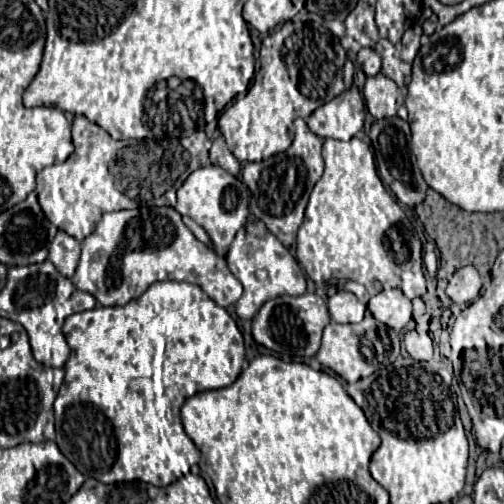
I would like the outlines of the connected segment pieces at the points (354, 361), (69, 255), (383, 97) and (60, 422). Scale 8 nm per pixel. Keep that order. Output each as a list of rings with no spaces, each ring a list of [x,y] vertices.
[[[365,304],[363,320],[357,324],[329,322],[323,330],[321,348],[315,354],[315,358],[323,366],[331,368],[333,372],[337,372],[347,382],[357,382],[357,380],[373,374],[379,368],[377,356],[365,358],[359,350],[359,338],[367,330],[376,329],[377,322],[373,317],[369,318],[366,315],[367,310],[367,304]]]
[[[59,230],[49,246],[49,260],[57,266],[57,270],[61,270],[61,274],[71,278],[77,268],[79,254],[81,254],[81,242]]]
[[[377,74],[369,76],[365,86],[363,86],[363,96],[367,110],[371,112],[373,118],[387,118],[387,116],[396,116],[397,110],[401,105],[398,100],[400,88],[391,78]]]
[[[155,282],[139,296],[139,300],[135,298],[125,306],[95,306],[93,310],[71,314],[63,324],[63,334],[67,338],[69,348],[71,348],[71,356],[65,362],[65,380],[63,380],[61,390],[59,390],[55,404],[53,404],[53,408],[55,408],[55,432],[57,432],[55,442],[57,442],[59,450],[69,458],[69,462],[73,462],[73,466],[83,476],[97,478],[99,482],[105,482],[105,484],[141,480],[141,482],[147,482],[147,484],[153,484],[153,486],[169,486],[177,478],[189,473],[191,465],[199,462],[200,451],[183,430],[180,418],[181,404],[199,390],[225,388],[225,386],[233,384],[244,366],[245,346],[243,336],[237,328],[237,322],[231,318],[231,342],[229,342],[227,326],[229,326],[229,312],[225,308],[217,306],[213,300],[209,300],[207,294],[197,284],[187,284],[187,282]]]

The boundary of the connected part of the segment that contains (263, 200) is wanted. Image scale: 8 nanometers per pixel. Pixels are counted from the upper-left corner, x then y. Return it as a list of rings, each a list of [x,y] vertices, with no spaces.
[[[297,118],[295,120],[295,140],[283,154],[275,154],[263,162],[247,162],[243,168],[243,182],[251,190],[249,210],[259,220],[263,220],[267,224],[267,228],[285,246],[295,244],[297,230],[303,222],[303,212],[305,212],[309,194],[311,194],[315,182],[323,174],[321,146],[323,146],[323,140],[307,128],[305,120]]]

